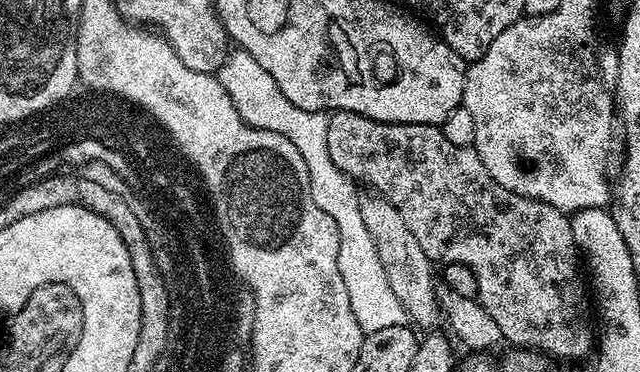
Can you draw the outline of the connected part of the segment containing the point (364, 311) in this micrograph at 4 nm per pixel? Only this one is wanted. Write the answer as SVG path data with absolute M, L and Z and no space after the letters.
M238 48L232 49L223 62L223 67L218 70L217 77L219 82L229 92L229 100L237 108L237 112L253 128L262 130L272 130L278 134L285 135L289 140L293 140L293 145L297 147L297 152L301 152L301 157L305 159L305 168L309 168L309 192L312 200L321 208L321 212L329 212L333 216L333 224L337 224L339 233L339 247L337 248L337 268L341 268L341 280L345 280L345 292L349 292L349 305L353 307L353 316L357 316L357 324L361 324L364 335L377 332L381 328L393 328L394 326L404 325L408 321L405 308L401 300L393 293L393 288L389 288L389 280L385 280L385 268L381 268L381 260L375 251L373 236L365 228L365 224L359 215L360 195L355 194L356 183L348 174L341 172L337 164L333 164L333 156L329 156L329 144L327 143L327 120L326 113L317 110L306 110L299 108L297 104L289 101L277 88L277 80L249 56L249 52Z

